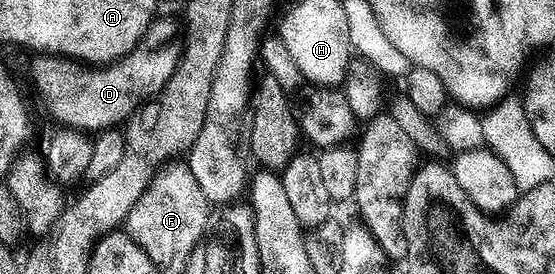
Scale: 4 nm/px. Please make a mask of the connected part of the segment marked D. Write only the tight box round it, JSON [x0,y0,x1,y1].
[32,21,182,131]

